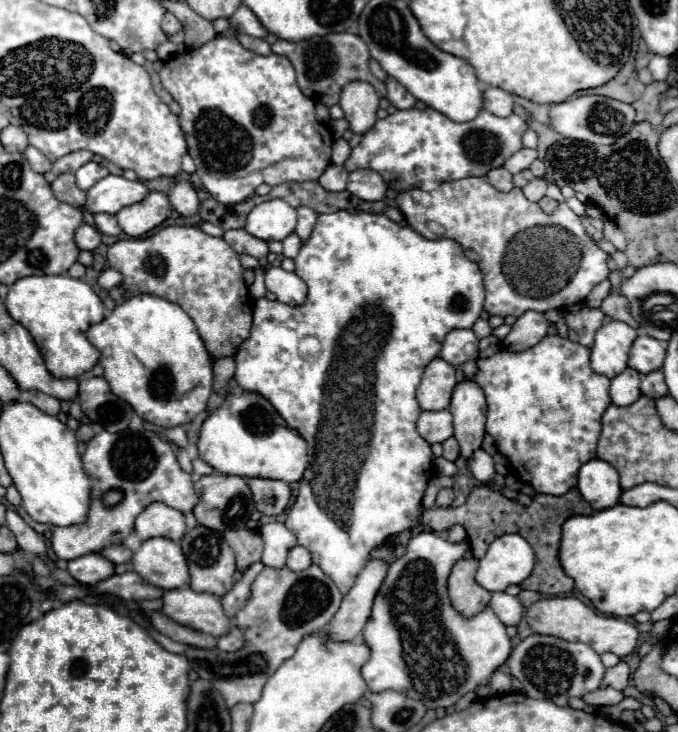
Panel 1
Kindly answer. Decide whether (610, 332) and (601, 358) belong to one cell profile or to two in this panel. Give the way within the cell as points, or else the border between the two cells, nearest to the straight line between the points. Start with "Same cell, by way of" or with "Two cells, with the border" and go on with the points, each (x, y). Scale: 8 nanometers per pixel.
Same cell, by way of (599, 352)

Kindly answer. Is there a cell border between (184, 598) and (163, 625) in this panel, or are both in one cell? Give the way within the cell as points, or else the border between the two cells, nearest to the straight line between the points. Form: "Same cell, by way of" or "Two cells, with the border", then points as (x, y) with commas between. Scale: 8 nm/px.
Two cells, with the border (161, 611), (164, 613), (164, 616), (176, 621), (176, 624), (189, 626), (200, 632), (218, 637)

